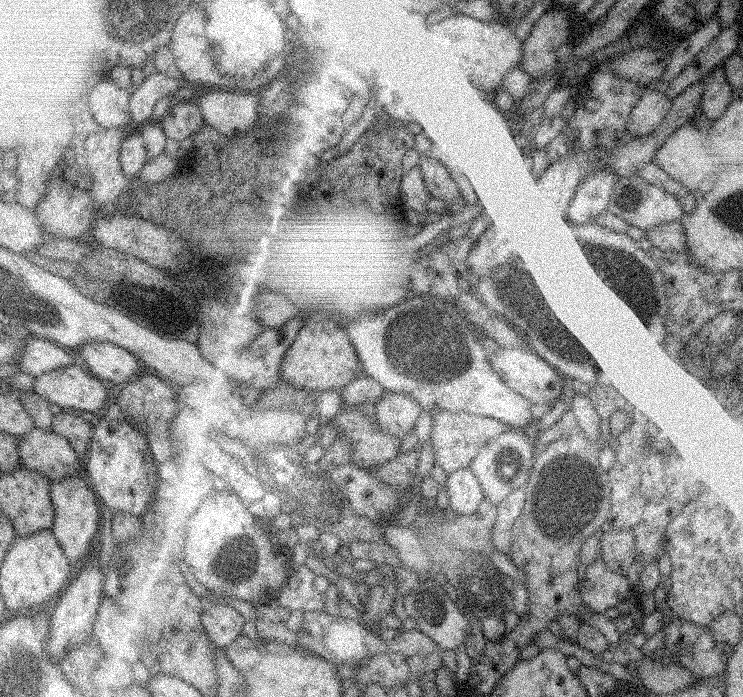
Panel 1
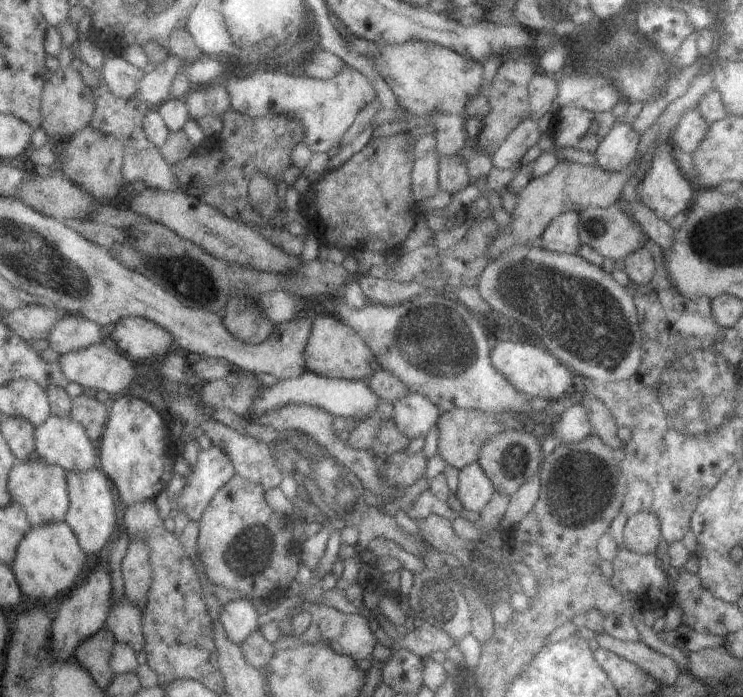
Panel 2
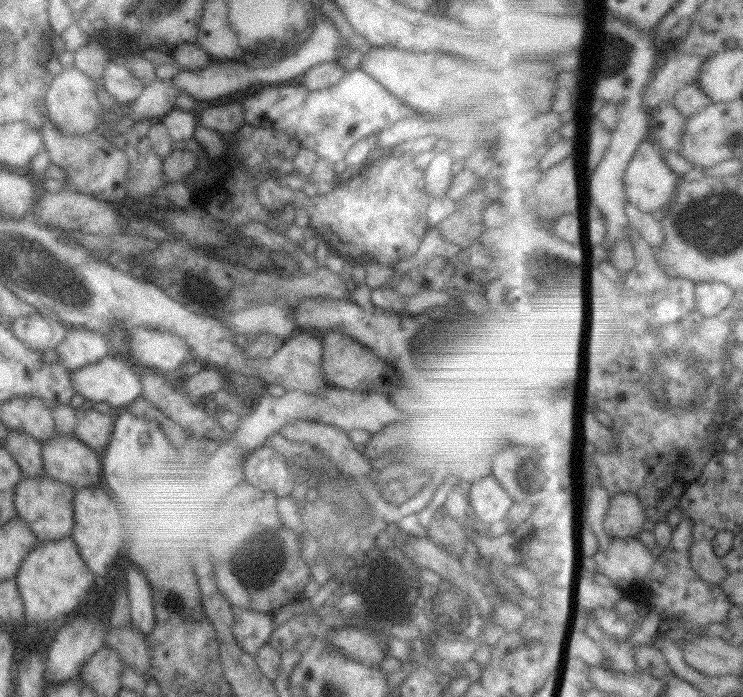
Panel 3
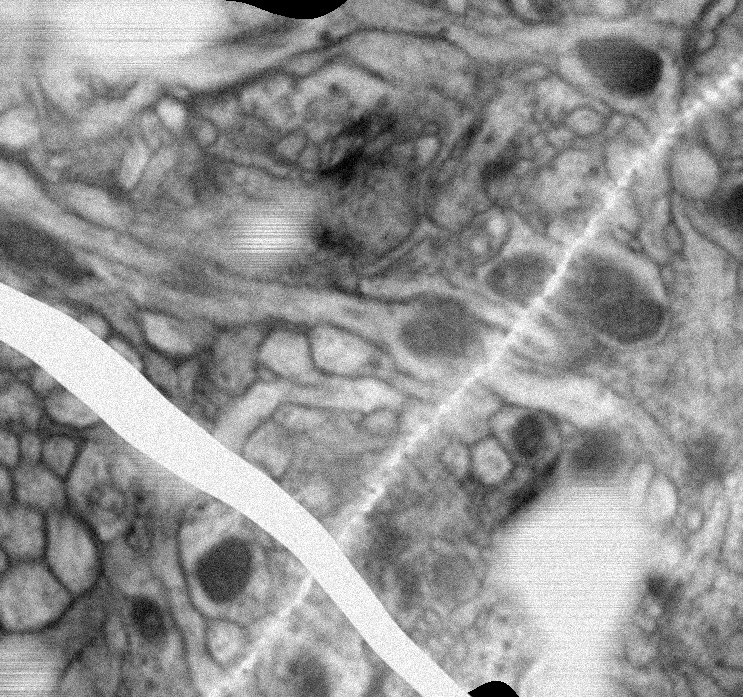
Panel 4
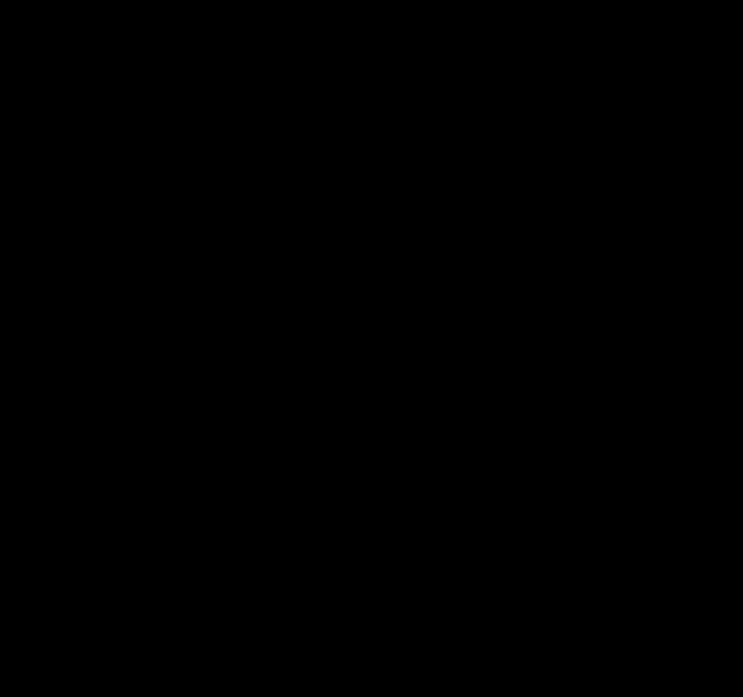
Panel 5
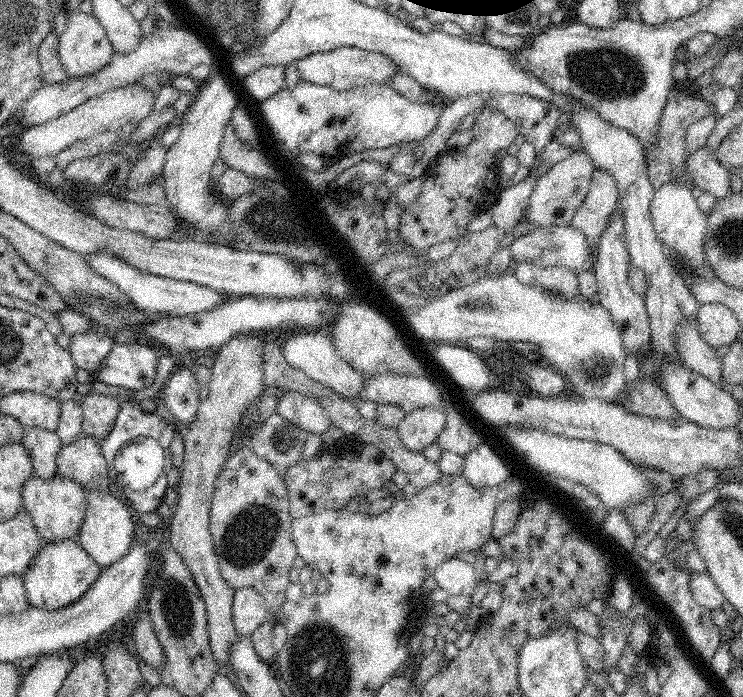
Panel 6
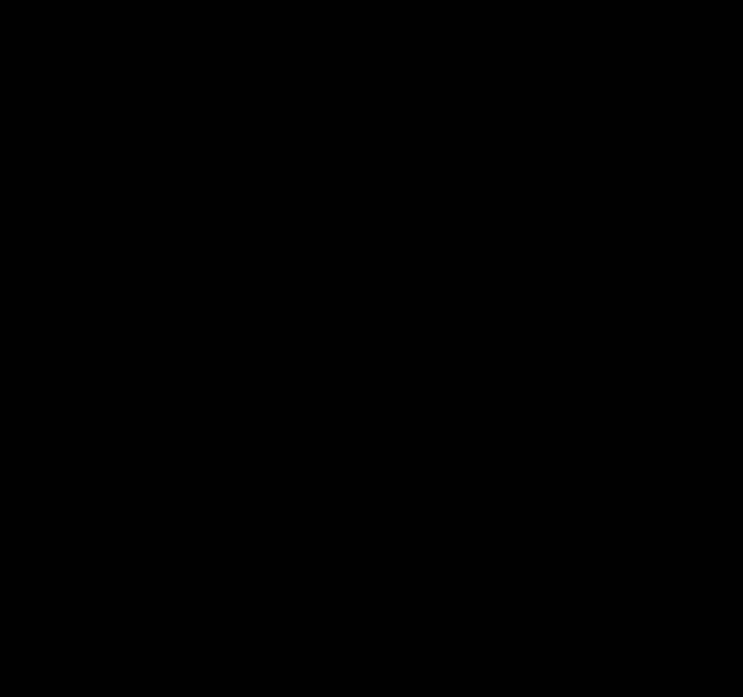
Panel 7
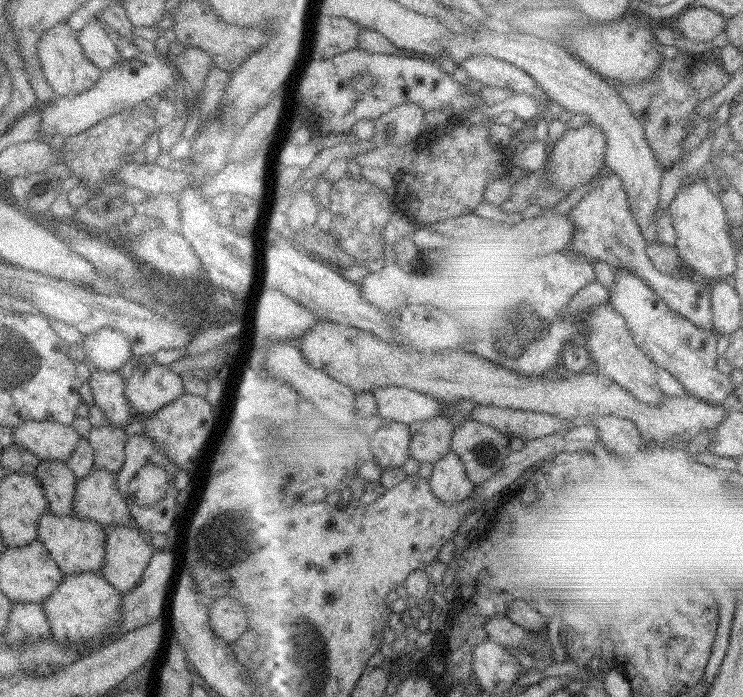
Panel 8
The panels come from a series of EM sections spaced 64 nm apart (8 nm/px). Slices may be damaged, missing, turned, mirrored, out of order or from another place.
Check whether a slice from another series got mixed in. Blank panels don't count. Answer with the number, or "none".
none

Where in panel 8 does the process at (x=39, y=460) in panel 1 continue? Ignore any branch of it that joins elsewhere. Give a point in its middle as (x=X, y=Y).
(x=97, y=497)

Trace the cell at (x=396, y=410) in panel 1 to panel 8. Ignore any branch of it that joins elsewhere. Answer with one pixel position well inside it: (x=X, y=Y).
(x=390, y=444)

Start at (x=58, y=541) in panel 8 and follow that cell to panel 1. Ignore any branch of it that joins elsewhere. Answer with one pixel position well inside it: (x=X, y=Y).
(x=24, y=496)

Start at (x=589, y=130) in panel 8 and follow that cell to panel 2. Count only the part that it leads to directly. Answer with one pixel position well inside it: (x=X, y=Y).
(x=571, y=186)

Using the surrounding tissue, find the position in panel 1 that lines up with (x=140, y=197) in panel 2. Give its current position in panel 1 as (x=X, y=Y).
(x=109, y=229)

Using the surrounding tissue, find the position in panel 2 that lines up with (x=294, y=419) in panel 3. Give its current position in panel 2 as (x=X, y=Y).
(x=281, y=407)

